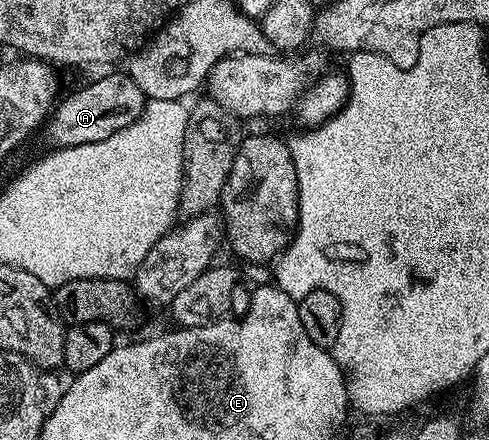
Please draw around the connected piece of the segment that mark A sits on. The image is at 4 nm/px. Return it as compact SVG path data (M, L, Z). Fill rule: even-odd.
M108 70L105 76L100 76L97 80L89 82L85 88L76 88L68 97L61 99L47 117L46 128L48 126L48 140L53 149L73 148L74 146L82 146L83 144L93 144L94 142L102 142L106 138L110 138L118 134L118 130L126 130L126 126L130 126L142 114L146 99L142 90L138 88L132 81L127 71L112 72L116 70Z

